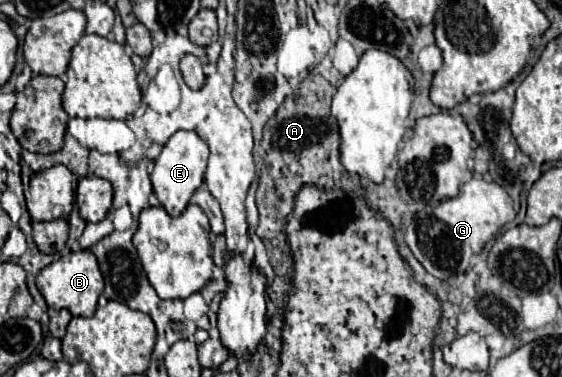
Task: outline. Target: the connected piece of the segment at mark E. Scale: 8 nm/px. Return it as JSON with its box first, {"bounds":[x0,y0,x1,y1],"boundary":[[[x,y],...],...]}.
{"bounds":[151,130,209,218],"boundary":[[[181,130],[177,134],[173,134],[171,140],[163,146],[163,152],[155,160],[155,166],[153,166],[153,172],[151,172],[151,184],[153,184],[155,196],[159,198],[161,206],[165,208],[165,212],[169,216],[175,218],[187,208],[189,198],[203,184],[207,160],[209,160],[209,148],[195,132]]]}

